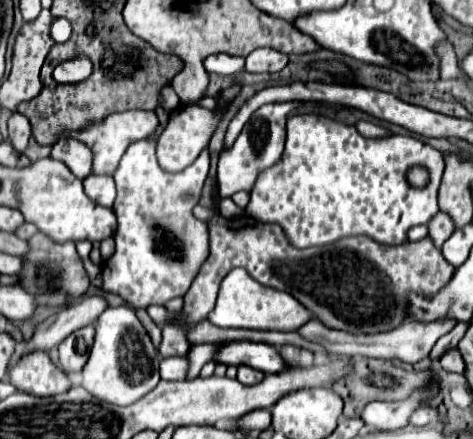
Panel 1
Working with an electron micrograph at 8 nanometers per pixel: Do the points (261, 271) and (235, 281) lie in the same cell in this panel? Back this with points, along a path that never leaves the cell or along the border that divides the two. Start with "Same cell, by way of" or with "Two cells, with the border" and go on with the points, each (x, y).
Two cells, with the border (207, 321), (207, 317), (215, 308), (223, 279), (236, 268), (243, 268), (261, 285), (287, 291), (301, 305), (304, 305), (312, 313), (313, 317)

